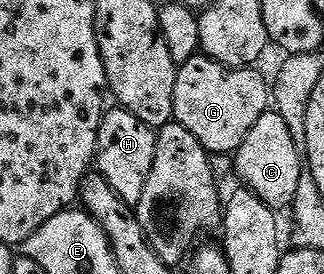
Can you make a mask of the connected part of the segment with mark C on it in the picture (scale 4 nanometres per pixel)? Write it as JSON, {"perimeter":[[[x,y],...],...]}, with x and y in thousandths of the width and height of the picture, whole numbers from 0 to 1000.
{"perimeter":[[[852,401],[818,409],[812,431],[787,445],[775,489],[750,504],[750,533],[731,540],[716,584],[719,613],[744,653],[741,668],[812,723],[830,759],[870,766],[867,759],[889,763],[901,748],[910,693],[923,693],[935,562],[910,533],[910,504],[898,504],[886,445],[873,445]]]}

